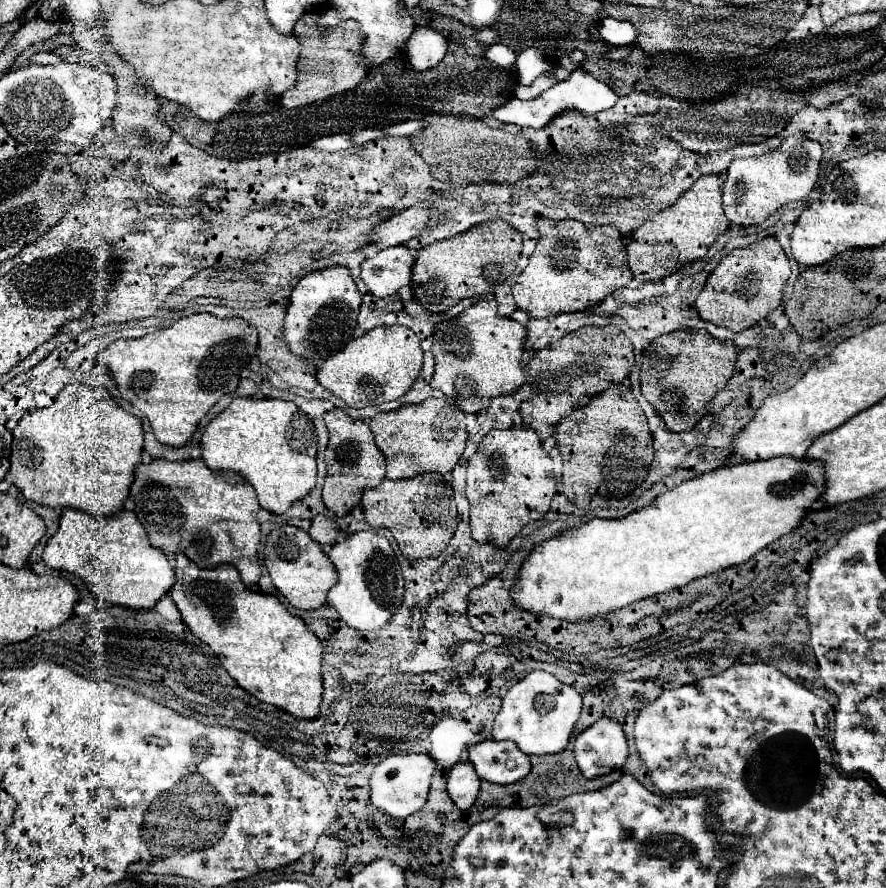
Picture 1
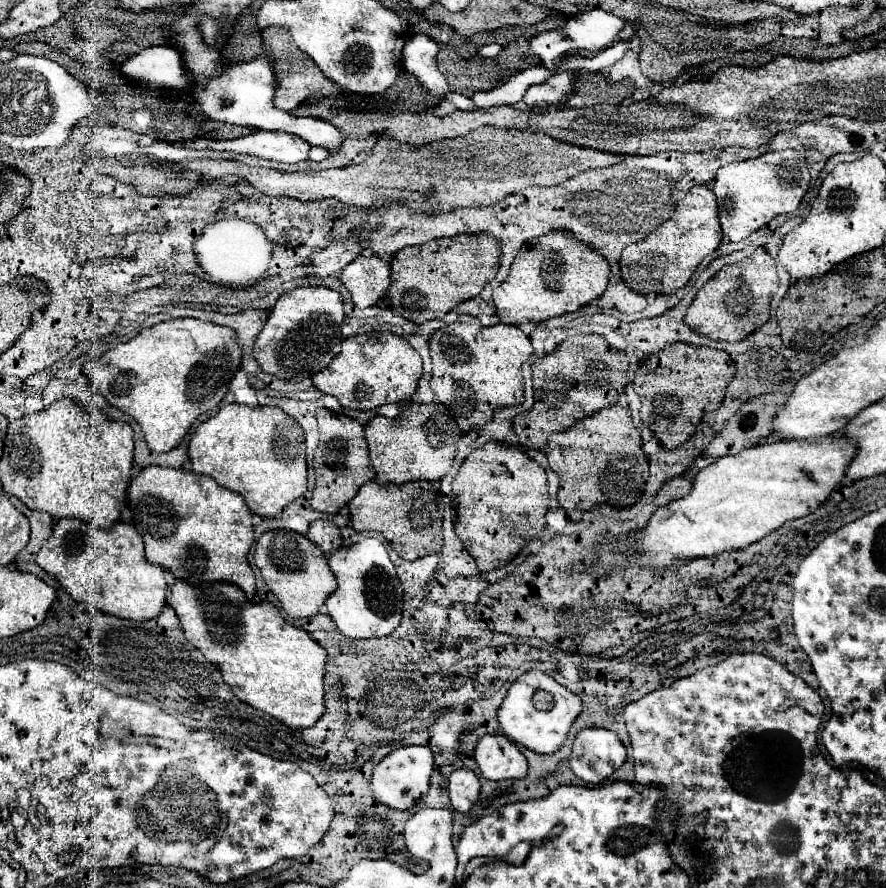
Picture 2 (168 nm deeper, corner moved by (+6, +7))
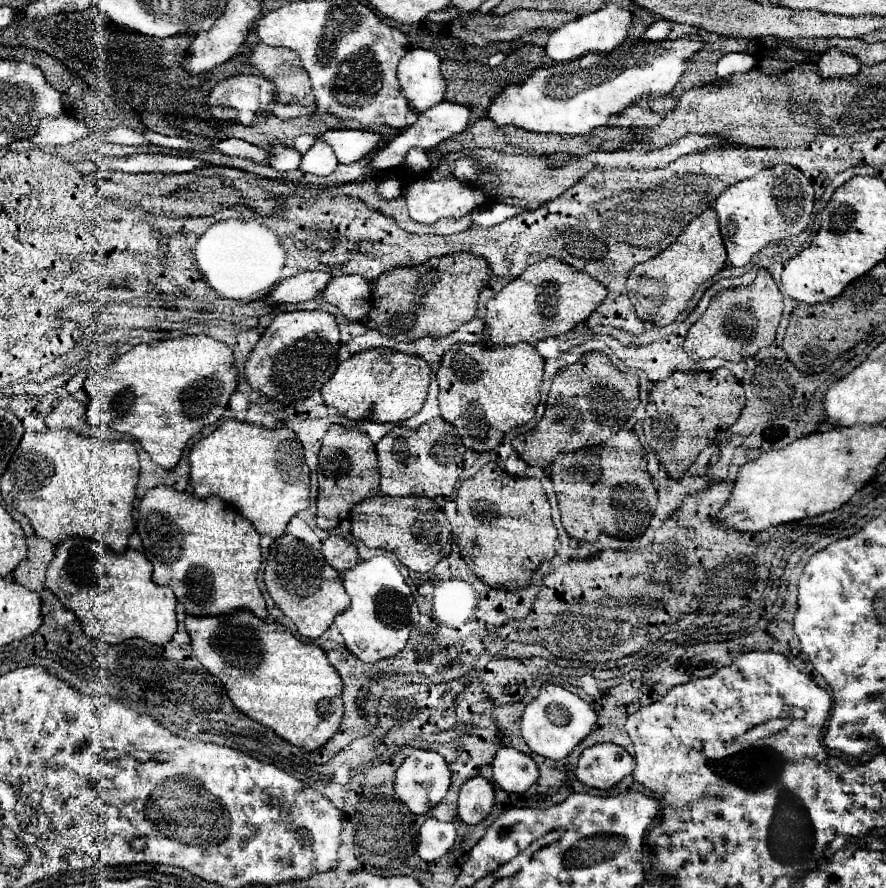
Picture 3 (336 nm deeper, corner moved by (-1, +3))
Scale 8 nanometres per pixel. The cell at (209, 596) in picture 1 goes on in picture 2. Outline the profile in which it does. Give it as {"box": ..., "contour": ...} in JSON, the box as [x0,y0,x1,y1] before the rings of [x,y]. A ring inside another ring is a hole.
{"box":[167,580,327,728],"contour":[[[175,580],[169,588],[167,604],[179,616],[187,640],[223,672],[223,680],[233,688],[239,700],[271,714],[289,728],[309,728],[323,716],[323,674],[327,652],[307,634],[307,630],[285,622],[271,602],[255,604],[231,582],[205,582],[205,588],[195,588],[193,584]]]}

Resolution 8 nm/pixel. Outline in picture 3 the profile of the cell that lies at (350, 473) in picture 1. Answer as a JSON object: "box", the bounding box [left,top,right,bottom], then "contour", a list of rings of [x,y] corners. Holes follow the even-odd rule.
{"box":[316,424,380,530],"contour":[[[334,424],[322,440],[322,448],[318,454],[318,514],[316,524],[322,530],[334,530],[342,520],[348,518],[354,504],[374,498],[380,490],[380,474],[374,442],[356,428],[344,428]]]}

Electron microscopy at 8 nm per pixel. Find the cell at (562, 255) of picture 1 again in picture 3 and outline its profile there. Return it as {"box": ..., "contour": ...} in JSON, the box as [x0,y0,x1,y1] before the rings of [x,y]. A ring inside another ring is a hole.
{"box":[484,258,608,346],"contour":[[[548,258],[544,262],[538,262],[538,264],[532,264],[530,268],[526,268],[522,272],[522,276],[518,276],[516,280],[512,280],[510,284],[506,284],[494,298],[490,298],[486,302],[486,318],[484,318],[484,324],[486,324],[486,334],[488,334],[488,340],[494,344],[494,346],[514,346],[518,342],[528,342],[528,344],[536,344],[538,340],[544,340],[544,338],[550,338],[550,336],[560,336],[560,334],[566,334],[570,332],[574,326],[586,322],[586,318],[602,304],[604,296],[608,294],[608,290],[592,280],[588,274],[584,272],[576,272],[572,266],[568,264],[562,264],[560,260],[554,260],[554,258]]]}

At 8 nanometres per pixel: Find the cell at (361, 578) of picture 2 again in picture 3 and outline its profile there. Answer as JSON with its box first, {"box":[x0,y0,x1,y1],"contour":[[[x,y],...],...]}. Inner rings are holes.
{"box":[334,556,420,664],"contour":[[[376,556],[368,562],[356,564],[356,568],[342,574],[344,588],[352,600],[350,608],[336,616],[334,624],[344,636],[346,648],[362,662],[374,664],[378,660],[396,656],[408,642],[410,630],[418,624],[420,614],[414,596],[404,582],[400,570],[388,556]]]}

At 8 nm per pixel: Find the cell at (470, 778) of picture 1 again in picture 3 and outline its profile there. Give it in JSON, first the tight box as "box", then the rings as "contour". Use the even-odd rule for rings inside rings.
{"box":[458,778,494,824],"contour":[[[472,778],[460,788],[458,816],[464,824],[482,822],[494,806],[494,786],[486,778]]]}

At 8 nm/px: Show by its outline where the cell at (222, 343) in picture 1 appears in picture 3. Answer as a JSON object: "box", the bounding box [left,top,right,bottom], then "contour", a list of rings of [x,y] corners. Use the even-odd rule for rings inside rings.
{"box":[84,334,236,470],"contour":[[[184,334],[178,340],[134,346],[104,370],[92,370],[84,380],[84,390],[88,394],[86,422],[90,426],[106,424],[116,432],[134,436],[160,468],[172,470],[182,456],[186,442],[204,426],[210,426],[224,416],[228,400],[236,390],[236,370],[232,370],[232,350],[226,344],[206,336]]]}

